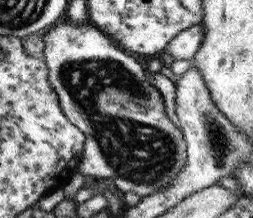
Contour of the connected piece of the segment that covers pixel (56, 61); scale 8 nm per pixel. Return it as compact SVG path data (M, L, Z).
M62 19L49 29L42 31L40 37L43 43L42 57L48 69L49 83L56 92L60 109L66 116L66 119L84 135L83 152L76 171L80 172L88 180L91 179L91 177L99 180L112 179L113 185L119 191L132 191L132 193L138 195L140 199L171 185L173 179L175 179L177 173L183 168L186 161L185 141L183 133L170 122L168 115L164 112L162 98L154 86L154 83L151 82L151 79L145 76L145 70L142 69L142 65L136 62L131 56L124 54L123 49L119 49L118 44L106 35L106 33L88 25L88 23L70 23Z

